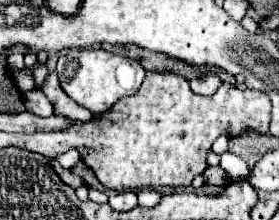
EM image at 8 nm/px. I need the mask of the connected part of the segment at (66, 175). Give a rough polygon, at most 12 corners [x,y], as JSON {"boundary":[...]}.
{"boundary":[[56,160],[52,168],[56,174],[70,186],[80,188],[84,184],[70,170],[64,170]]}

